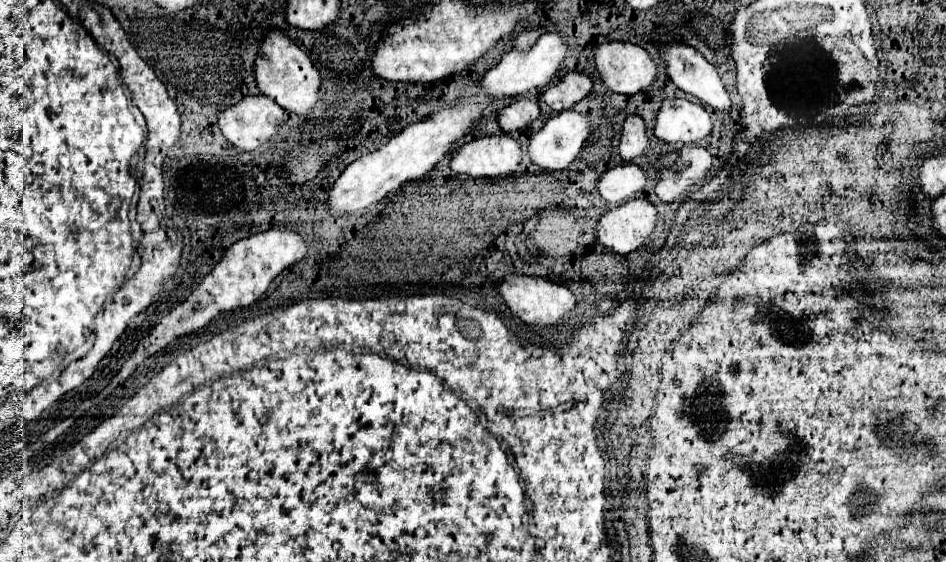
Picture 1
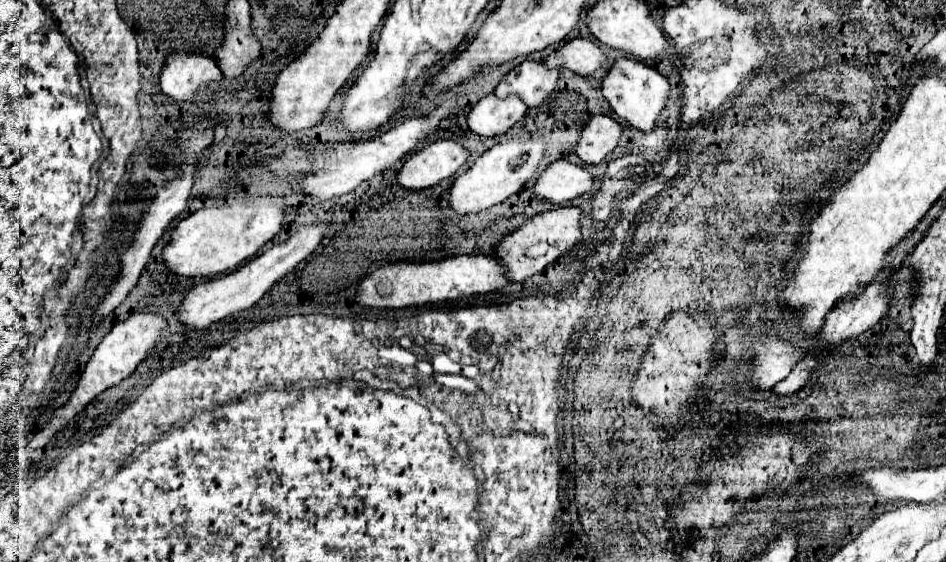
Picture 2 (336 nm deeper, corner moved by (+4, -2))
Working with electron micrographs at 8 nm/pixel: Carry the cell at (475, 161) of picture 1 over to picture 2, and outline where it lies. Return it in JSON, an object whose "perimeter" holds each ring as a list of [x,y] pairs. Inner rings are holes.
{"perimeter":[[[437,140],[413,152],[395,180],[407,190],[425,190],[437,182],[451,178],[469,158],[469,152],[453,140]]]}

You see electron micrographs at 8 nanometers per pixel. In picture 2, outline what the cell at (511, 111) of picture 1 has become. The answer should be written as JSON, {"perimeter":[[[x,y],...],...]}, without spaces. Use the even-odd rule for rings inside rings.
{"perimeter":[[[489,94],[481,98],[467,114],[467,124],[473,134],[479,136],[499,136],[505,134],[513,124],[517,124],[527,112],[527,106],[519,96],[509,96],[505,100]]]}

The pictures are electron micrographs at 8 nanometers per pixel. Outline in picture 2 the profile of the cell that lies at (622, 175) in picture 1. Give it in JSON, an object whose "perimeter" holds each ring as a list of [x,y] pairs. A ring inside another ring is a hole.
{"perimeter":[[[561,158],[551,162],[543,170],[543,174],[535,180],[531,192],[539,202],[547,200],[555,206],[561,206],[567,200],[581,196],[583,192],[591,192],[591,188],[593,188],[591,172],[583,166],[575,166]]]}

